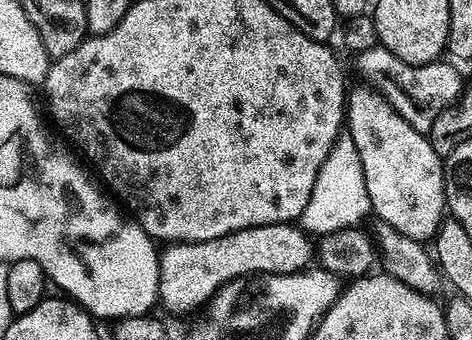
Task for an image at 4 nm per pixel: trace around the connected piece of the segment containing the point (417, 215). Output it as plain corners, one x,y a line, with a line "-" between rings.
359,84
346,94
346,132
358,150
358,160
362,162
362,176
366,178
366,192
370,196
371,213
380,217
383,225
402,232
414,240
427,243
435,235
446,214
444,200
444,158
434,152
427,134
419,134
388,103
377,90
367,84

